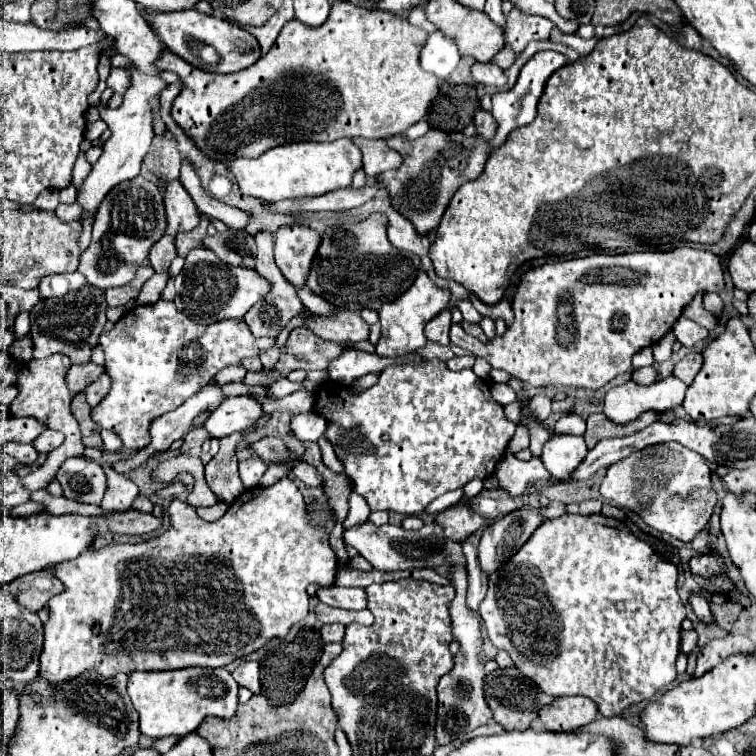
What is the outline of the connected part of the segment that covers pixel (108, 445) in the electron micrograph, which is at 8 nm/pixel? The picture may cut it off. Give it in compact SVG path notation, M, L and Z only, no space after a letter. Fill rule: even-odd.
M101 430L101 438L103 438L103 446L105 446L105 450L115 452L115 450L119 450L119 448L123 446L123 444L121 444L121 438L119 438L117 434L109 432L109 430Z

